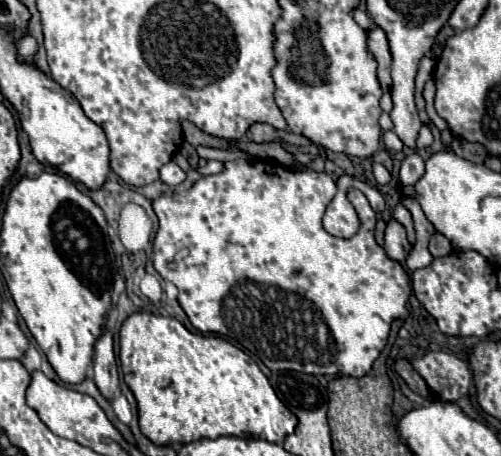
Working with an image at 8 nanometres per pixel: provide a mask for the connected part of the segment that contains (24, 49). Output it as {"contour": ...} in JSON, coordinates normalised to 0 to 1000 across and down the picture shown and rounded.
{"contour":[[[54,77],[54,81],[42,81],[34,90],[34,107],[38,107],[38,125],[62,138],[66,121],[74,116],[74,94],[70,94],[70,86],[62,77]]]}

